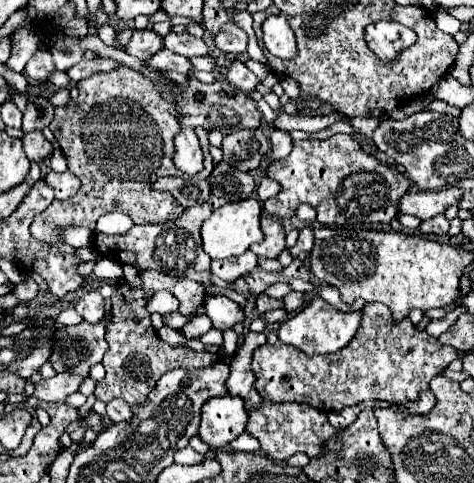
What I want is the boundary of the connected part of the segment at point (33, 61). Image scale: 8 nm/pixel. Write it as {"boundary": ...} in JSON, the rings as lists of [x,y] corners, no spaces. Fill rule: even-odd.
{"boundary":[[[38,50],[26,64],[24,68],[24,74],[30,78],[30,80],[38,80],[38,82],[44,82],[48,80],[50,72],[54,72],[54,64],[52,64],[52,56],[50,52],[46,50]]]}

